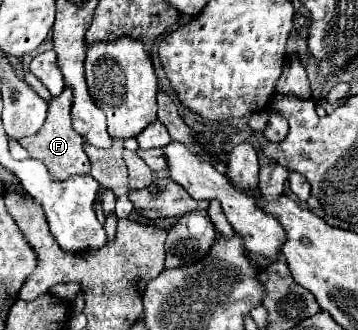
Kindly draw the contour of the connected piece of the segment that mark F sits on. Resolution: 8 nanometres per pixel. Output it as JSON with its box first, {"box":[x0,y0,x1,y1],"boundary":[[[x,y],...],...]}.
{"box":[19,87,89,181],"boundary":[[[65,87],[59,97],[53,97],[43,127],[33,137],[19,141],[29,151],[29,155],[33,159],[39,159],[41,163],[45,163],[45,167],[51,173],[51,179],[55,179],[55,181],[69,179],[71,175],[87,175],[89,173],[89,159],[83,151],[83,137],[79,137],[79,133],[75,133],[71,127],[71,117],[69,117],[71,99],[73,99],[73,93],[69,87]]]}

